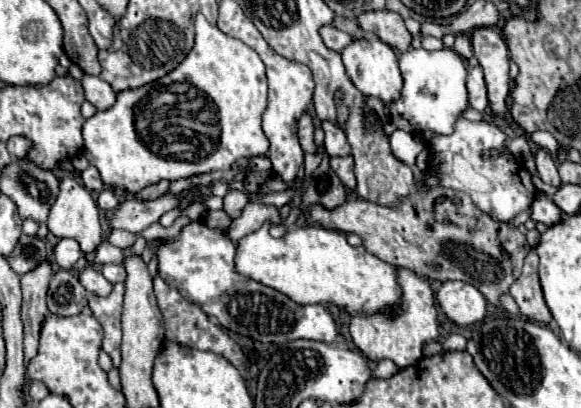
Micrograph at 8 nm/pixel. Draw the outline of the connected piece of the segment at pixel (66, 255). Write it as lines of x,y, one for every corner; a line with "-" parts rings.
62,239
56,245
56,249
54,249
54,257
56,257
56,261
58,261
58,265
62,269
72,269
74,263
82,257
78,241
74,241
74,239

